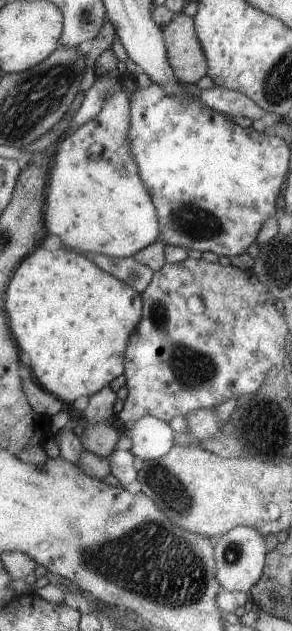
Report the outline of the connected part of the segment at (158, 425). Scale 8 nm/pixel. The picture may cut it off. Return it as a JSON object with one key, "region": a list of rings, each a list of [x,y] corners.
{"region":[[[153,415],[138,418],[126,433],[132,439],[131,452],[142,460],[158,459],[175,444],[169,423]]]}

